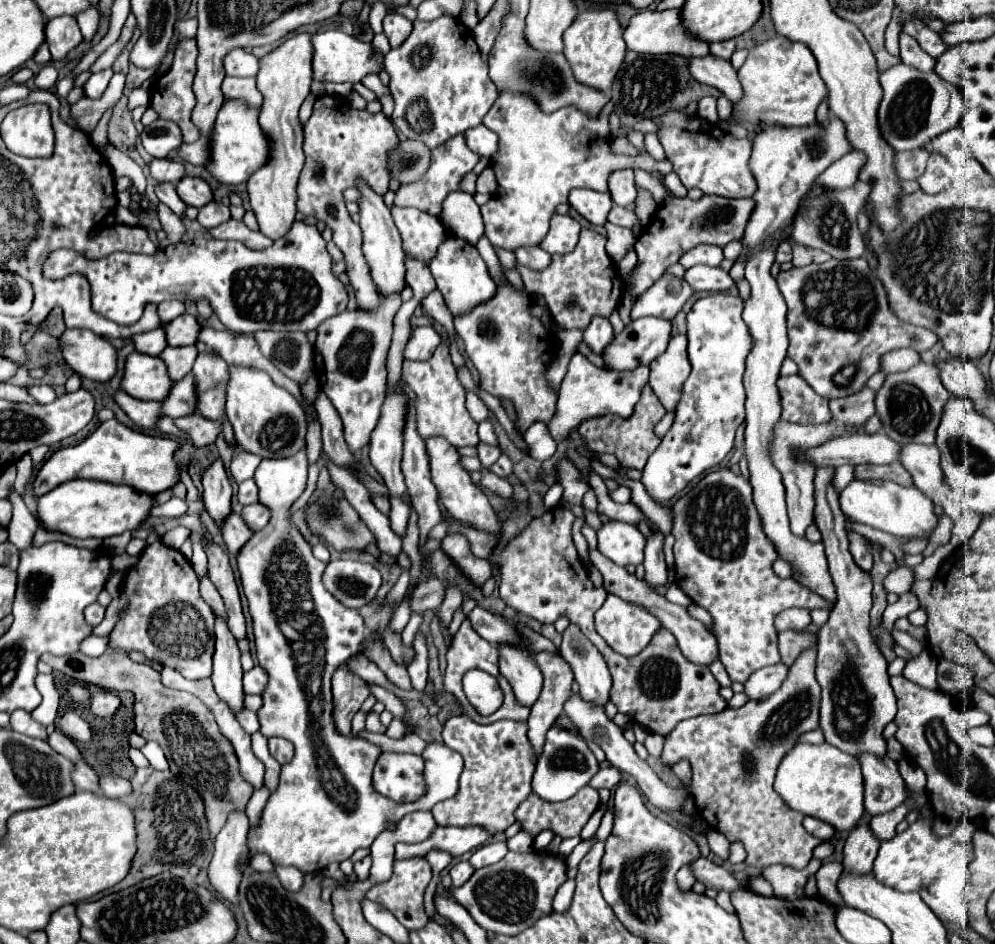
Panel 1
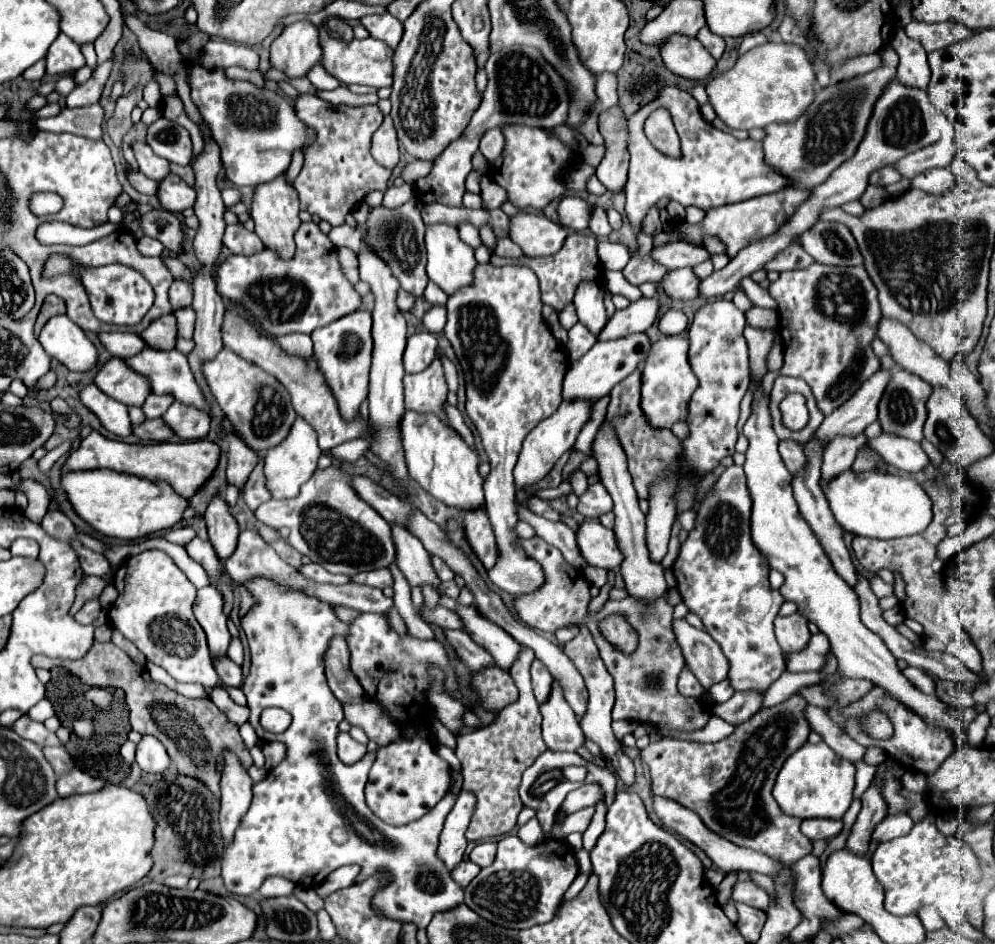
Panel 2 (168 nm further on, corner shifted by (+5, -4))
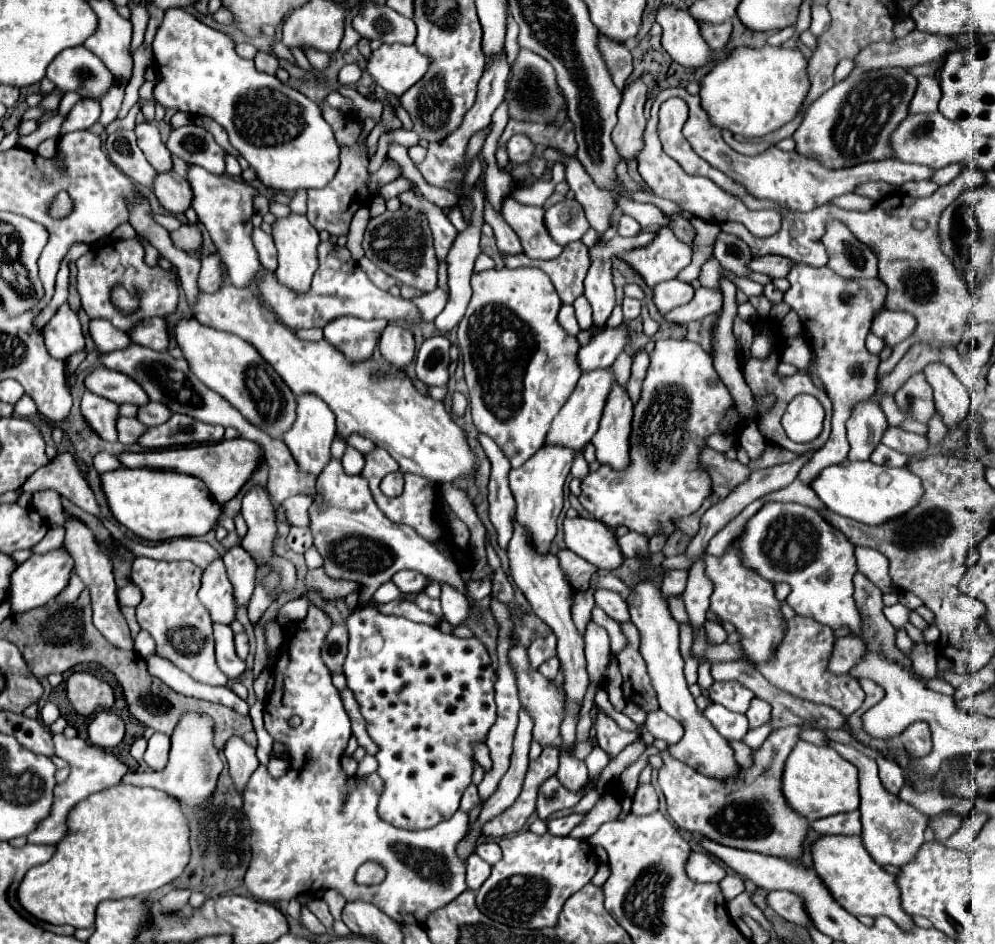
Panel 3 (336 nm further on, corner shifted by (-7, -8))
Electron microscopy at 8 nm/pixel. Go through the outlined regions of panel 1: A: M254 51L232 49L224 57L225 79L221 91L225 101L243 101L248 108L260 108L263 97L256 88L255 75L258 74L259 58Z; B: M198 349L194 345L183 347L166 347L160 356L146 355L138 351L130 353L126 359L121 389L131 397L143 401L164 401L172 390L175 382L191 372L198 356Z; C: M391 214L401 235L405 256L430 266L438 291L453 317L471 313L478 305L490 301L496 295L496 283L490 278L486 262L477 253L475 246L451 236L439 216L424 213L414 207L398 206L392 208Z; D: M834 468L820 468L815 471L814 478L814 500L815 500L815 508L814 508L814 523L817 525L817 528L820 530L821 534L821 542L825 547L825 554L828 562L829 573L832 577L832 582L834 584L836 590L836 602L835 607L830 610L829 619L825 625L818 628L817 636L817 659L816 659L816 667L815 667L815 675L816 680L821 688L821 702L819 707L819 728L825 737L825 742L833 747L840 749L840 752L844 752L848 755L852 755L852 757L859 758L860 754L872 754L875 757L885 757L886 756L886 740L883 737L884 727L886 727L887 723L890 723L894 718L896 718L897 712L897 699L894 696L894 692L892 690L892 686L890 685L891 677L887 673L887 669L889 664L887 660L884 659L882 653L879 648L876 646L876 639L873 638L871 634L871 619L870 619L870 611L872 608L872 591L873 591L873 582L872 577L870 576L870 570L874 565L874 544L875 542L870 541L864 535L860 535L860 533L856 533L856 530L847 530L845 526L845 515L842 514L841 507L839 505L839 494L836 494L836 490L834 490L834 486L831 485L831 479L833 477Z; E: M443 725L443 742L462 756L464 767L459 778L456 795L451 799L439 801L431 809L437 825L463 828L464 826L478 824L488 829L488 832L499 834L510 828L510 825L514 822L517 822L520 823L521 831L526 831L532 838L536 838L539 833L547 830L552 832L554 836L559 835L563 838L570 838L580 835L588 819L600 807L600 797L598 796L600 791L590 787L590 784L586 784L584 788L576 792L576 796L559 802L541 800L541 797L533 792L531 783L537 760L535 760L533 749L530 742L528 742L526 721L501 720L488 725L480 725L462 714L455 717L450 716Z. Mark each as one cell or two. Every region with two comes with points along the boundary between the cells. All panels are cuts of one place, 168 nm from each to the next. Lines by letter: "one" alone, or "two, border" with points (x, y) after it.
A: two, border (225, 76), (240, 76), (254, 77)
B: two, border (160, 356), (168, 375), (174, 382)
C: two, border (450, 235), (437, 248), (437, 252), (431, 259), (430, 265)
D: two, border (847, 530), (846, 538), (851, 557), (859, 566), (869, 571)
E: two, border (532, 792), (515, 808), (513, 813), (515, 821)

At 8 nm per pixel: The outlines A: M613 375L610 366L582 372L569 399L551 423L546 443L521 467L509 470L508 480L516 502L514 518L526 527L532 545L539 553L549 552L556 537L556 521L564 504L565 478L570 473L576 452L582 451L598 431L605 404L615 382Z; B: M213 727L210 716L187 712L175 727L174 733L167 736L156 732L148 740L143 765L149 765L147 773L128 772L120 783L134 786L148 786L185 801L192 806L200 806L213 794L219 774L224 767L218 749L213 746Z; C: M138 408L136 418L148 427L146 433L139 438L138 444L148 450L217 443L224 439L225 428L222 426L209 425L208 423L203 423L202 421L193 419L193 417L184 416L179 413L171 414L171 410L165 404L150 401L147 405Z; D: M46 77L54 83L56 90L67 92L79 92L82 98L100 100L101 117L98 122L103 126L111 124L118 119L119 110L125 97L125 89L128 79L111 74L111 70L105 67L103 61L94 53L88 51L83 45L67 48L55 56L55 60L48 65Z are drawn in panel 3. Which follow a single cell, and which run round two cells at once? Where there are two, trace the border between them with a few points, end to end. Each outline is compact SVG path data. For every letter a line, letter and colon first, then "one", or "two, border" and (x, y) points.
A: two, border (546, 443), (566, 445), (576, 451)
B: two, border (170, 736), (170, 748), (166, 767), (161, 770), (149, 770)
C: two, border (171, 414), (163, 424), (148, 428)
D: two, border (114, 76), (107, 88), (100, 99)

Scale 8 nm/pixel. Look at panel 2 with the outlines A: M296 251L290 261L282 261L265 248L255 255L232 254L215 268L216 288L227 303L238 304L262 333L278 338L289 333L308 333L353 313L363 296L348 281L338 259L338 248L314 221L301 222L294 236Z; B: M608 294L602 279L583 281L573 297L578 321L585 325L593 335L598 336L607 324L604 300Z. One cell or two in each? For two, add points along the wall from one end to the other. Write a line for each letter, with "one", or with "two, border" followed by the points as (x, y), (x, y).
A: one
B: one

